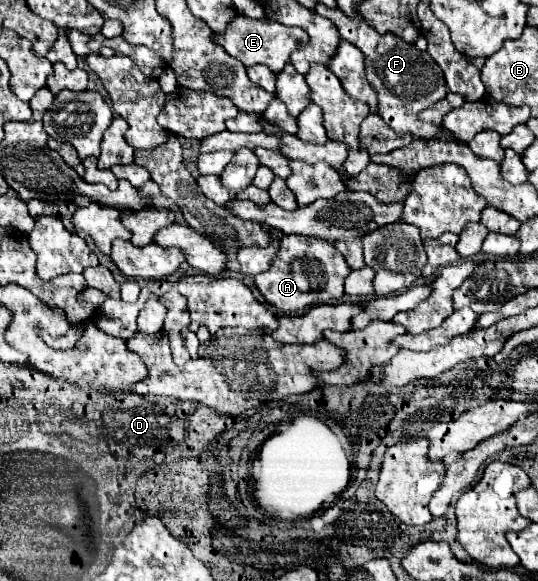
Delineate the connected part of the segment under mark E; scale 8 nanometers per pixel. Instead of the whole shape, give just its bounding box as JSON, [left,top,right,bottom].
[214,16,308,74]

